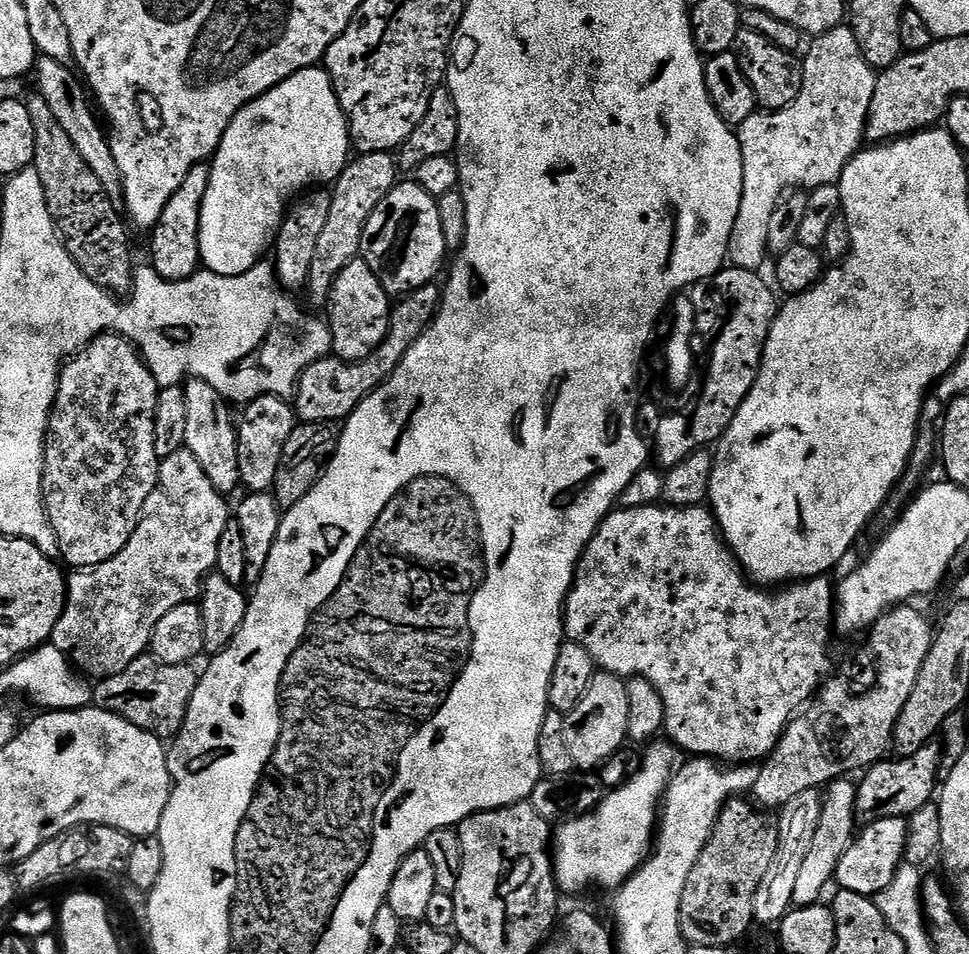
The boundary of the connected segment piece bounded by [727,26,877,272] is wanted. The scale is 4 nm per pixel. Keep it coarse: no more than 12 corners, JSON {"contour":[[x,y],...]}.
{"contour":[[851,27],[811,41],[790,106],[735,134],[742,202],[727,259],[770,256],[789,190],[861,151],[877,73]]}

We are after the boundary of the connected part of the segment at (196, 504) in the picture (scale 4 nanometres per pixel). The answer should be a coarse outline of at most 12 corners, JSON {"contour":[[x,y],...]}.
{"contour":[[187,448],[130,542],[67,577],[50,643],[88,678],[195,601],[230,523]]}

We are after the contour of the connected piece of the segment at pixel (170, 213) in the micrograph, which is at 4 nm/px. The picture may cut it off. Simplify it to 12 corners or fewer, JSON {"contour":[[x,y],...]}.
{"contour":[[207,163],[194,166],[150,230],[153,273],[188,280],[201,267]]}

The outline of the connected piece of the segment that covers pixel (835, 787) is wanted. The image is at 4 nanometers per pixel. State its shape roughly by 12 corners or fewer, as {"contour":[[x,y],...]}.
{"contour":[[851,779],[827,785],[793,905],[817,903],[858,832]]}

